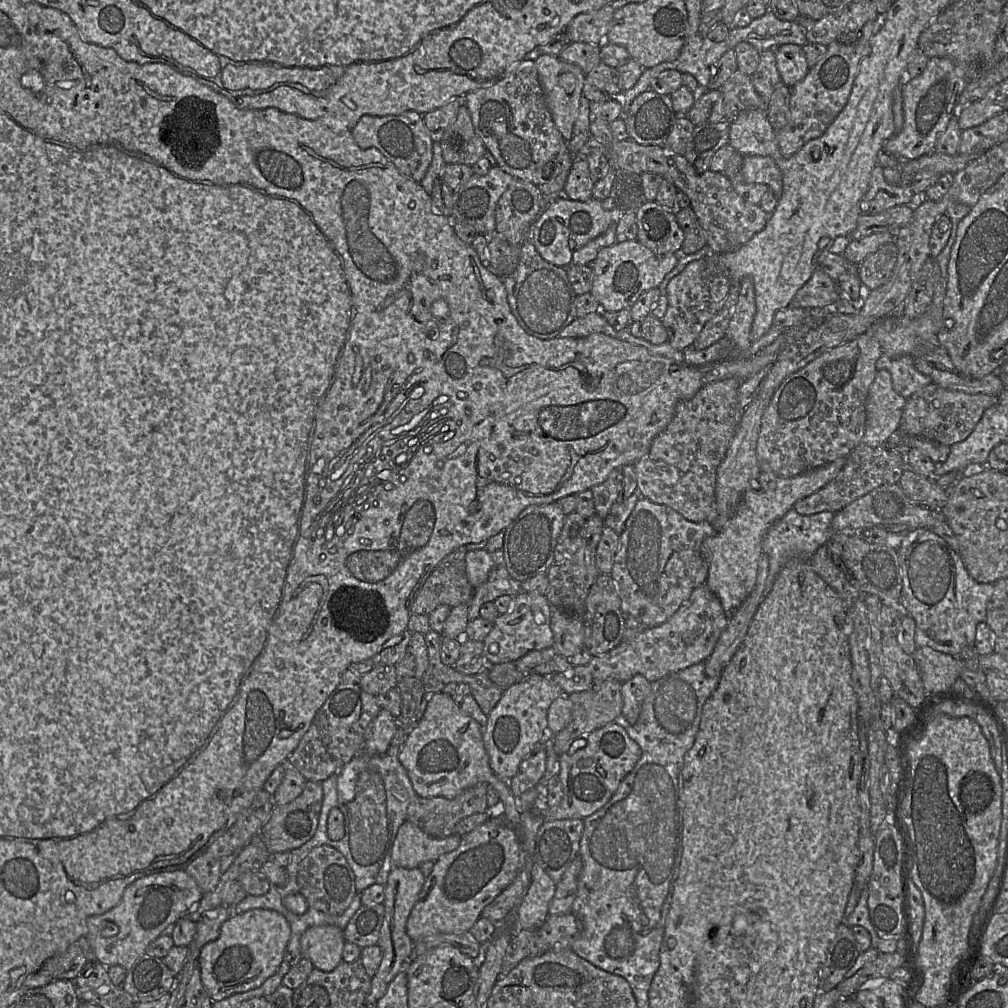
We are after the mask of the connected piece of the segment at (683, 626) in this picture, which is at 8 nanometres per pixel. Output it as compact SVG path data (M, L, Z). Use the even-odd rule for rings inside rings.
M704 584L694 589L690 598L664 623L645 629L631 640L622 641L601 656L592 656L585 665L554 673L549 678L560 686L565 695L588 691L606 680L623 683L636 674L654 682L705 661L713 652L728 619L729 615L725 613L719 598Z

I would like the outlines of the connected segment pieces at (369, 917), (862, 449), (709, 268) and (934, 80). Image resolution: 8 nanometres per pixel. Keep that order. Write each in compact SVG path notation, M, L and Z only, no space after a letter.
M383 903L362 905L343 929L345 940L360 948L376 945L384 915Z
M858 444L846 457L843 468L824 487L794 504L793 509L801 515L821 512L837 513L856 499L882 485L898 484L906 469L904 454L889 446L870 447Z
M711 254L686 266L667 285L667 311L661 319L668 332L667 342L676 350L684 351L693 345L704 325L722 308L727 298L731 279L718 261L719 254Z
M929 58L926 68L917 77L903 80L902 99L904 125L900 133L888 139L884 152L903 160L914 160L933 152L935 142L940 133L946 128L953 116L963 108L960 95L965 88L966 81L957 73L957 67L948 58Z

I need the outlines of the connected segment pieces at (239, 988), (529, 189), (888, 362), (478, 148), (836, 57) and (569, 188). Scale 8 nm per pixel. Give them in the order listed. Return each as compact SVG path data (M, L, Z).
M251 909L226 920L219 937L205 944L198 957L201 982L212 1002L258 988L275 974L283 961L290 933L286 918L270 909Z
M514 179L498 200L495 211L495 234L503 237L510 245L522 245L525 240L525 233L543 212L542 196L539 186L531 182Z
M882 354L876 361L876 369L889 372L893 389L905 399L933 383L928 376L916 369L912 356L892 358Z
M465 104L460 106L454 121L440 140L440 144L446 164L473 166L487 152L484 143L474 130Z
M885 13L878 14L874 21L866 23L857 33L850 33L852 43L834 41L827 46L826 53L810 68L800 82L791 87L789 122L775 132L779 149L784 157L797 153L807 142L821 137L845 107L851 94L853 82L863 58L871 52L870 39L885 20Z
M574 156L562 194L571 200L586 202L593 198L594 184L585 156Z

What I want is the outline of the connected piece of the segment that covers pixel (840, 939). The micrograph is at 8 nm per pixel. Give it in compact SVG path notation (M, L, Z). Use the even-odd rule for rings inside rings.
M841 923L820 969L819 992L836 988L861 953L851 927Z

